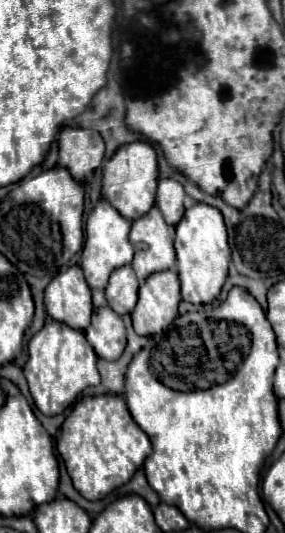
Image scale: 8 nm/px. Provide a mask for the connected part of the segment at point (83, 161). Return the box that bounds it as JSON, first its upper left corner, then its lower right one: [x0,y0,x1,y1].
[58,129,104,181]

